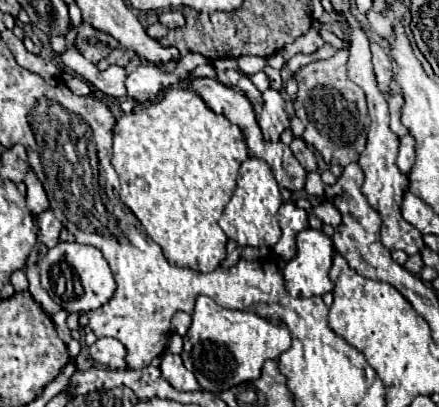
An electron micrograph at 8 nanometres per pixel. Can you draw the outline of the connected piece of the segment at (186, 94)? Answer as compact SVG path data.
M181 87L169 89L159 103L153 103L139 113L123 115L117 119L113 129L111 165L119 175L121 201L141 221L147 235L161 245L171 263L191 267L201 273L217 269L227 257L227 235L217 221L235 191L239 167L247 157L247 143L241 129L223 115L215 115L195 91Z

